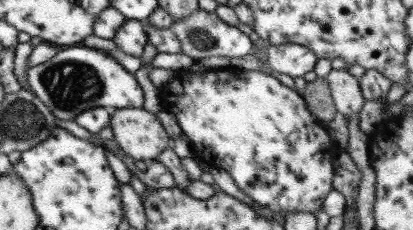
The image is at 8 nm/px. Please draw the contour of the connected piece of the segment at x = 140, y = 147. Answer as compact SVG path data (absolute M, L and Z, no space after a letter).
M144 108L113 109L109 126L115 141L128 156L138 161L141 159L149 163L156 160L164 149L172 146L172 139L168 137L157 115Z

